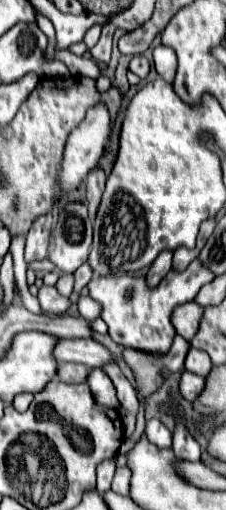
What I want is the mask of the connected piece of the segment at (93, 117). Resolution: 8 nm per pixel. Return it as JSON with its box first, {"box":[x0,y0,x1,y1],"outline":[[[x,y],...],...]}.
{"box":[59,103,111,191],"outline":[[[97,103],[87,111],[83,123],[71,131],[61,163],[59,183],[63,191],[77,189],[77,185],[89,173],[89,167],[99,163],[109,139],[109,123],[111,115],[107,105]]]}

